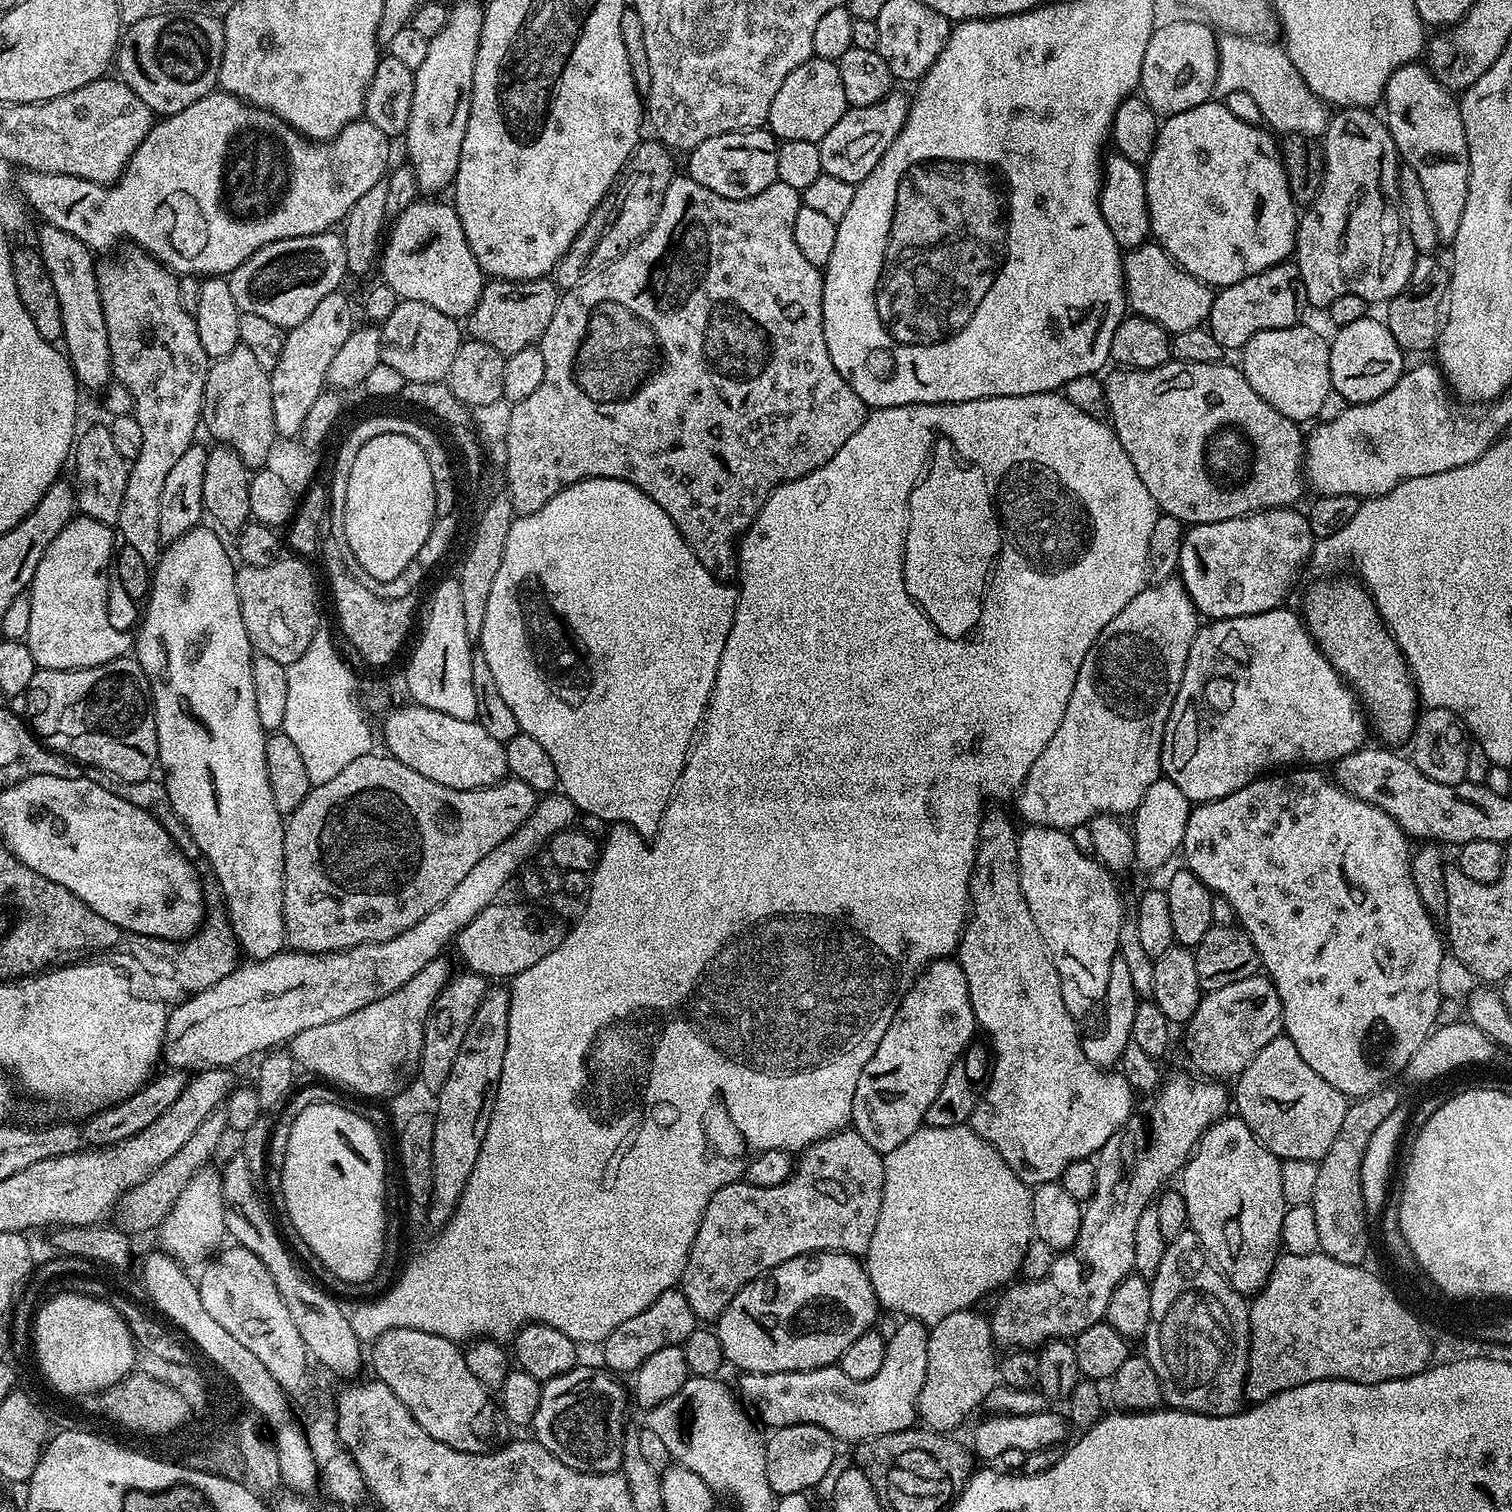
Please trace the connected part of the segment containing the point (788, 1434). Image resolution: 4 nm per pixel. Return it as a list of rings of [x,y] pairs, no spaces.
[[[795,1424],[794,1426],[777,1428],[771,1435],[772,1437],[767,1437],[766,1440],[768,1449],[766,1450],[766,1470],[764,1473],[777,1497],[807,1493],[809,1491],[807,1488],[812,1488],[815,1484],[822,1483],[824,1475],[828,1471],[830,1471],[829,1473],[833,1471],[832,1463],[836,1460],[838,1441],[829,1432],[822,1430],[822,1426],[817,1424]]]

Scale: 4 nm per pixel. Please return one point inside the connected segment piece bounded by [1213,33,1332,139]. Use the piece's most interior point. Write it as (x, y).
(1262, 70)

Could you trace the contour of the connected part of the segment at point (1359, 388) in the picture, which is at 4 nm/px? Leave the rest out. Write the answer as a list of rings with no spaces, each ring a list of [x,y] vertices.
[[[1365,318],[1358,322],[1350,322],[1350,326],[1342,326],[1336,328],[1334,334],[1336,337],[1331,337],[1330,340],[1330,378],[1332,379],[1332,390],[1338,394],[1342,394],[1342,398],[1346,398],[1349,404],[1369,404],[1374,402],[1374,398],[1382,398],[1382,394],[1386,394],[1386,390],[1390,390],[1390,386],[1394,386],[1398,382],[1398,378],[1406,371],[1405,353],[1401,352],[1398,342],[1394,342],[1394,334],[1390,334],[1388,325],[1384,323],[1383,319]]]

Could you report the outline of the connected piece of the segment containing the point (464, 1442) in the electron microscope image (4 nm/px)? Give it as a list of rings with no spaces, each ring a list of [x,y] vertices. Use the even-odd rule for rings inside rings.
[[[391,1328],[375,1337],[372,1346],[372,1352],[370,1348],[370,1368],[372,1364],[373,1370],[376,1371],[373,1372],[375,1379],[386,1382],[386,1386],[390,1386],[390,1390],[394,1390],[394,1394],[398,1394],[398,1402],[402,1402],[402,1406],[406,1406],[410,1410],[410,1414],[416,1419],[418,1426],[422,1426],[422,1430],[426,1430],[426,1434],[430,1434],[430,1438],[438,1438],[438,1442],[446,1442],[446,1446],[454,1446],[454,1450],[462,1450],[463,1452],[491,1452],[501,1447],[509,1439],[510,1425],[508,1419],[504,1417],[504,1413],[500,1411],[499,1407],[492,1406],[492,1408],[488,1408],[489,1389],[484,1388],[482,1382],[478,1382],[478,1378],[474,1378],[474,1374],[470,1374],[470,1366],[466,1366],[466,1358],[461,1345],[457,1341],[447,1340],[438,1334],[426,1334],[422,1330]]]

